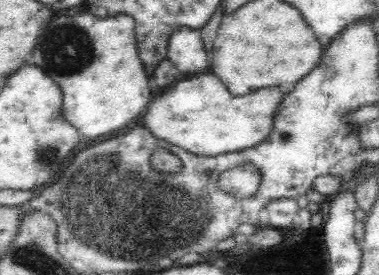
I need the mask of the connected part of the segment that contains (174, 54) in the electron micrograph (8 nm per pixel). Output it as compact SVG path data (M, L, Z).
M179 27L174 30L168 40L167 58L179 73L201 73L210 67L200 29Z

